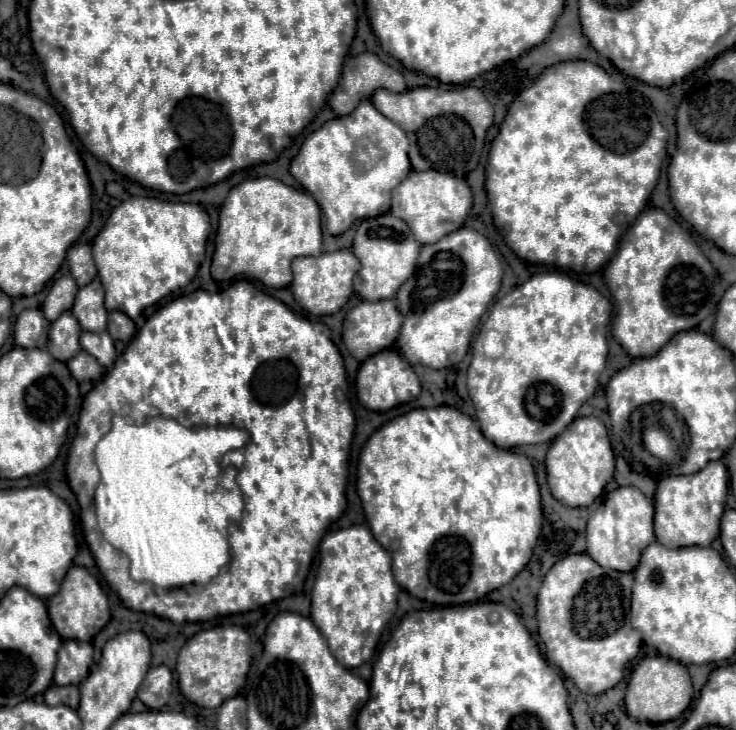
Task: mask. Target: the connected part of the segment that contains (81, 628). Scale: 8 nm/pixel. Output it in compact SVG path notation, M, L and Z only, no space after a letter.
M71 567L67 571L59 593L47 599L47 607L51 623L63 639L91 641L111 619L107 595L103 593L99 581L85 567Z

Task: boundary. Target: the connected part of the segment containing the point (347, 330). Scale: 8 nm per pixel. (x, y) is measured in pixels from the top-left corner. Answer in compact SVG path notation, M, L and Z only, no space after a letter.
M383 299L377 303L361 301L357 307L353 307L343 323L343 343L347 351L357 359L365 361L367 357L375 355L375 351L383 351L393 345L393 341L399 335L399 327L403 323L403 315L399 315L399 309L393 299Z

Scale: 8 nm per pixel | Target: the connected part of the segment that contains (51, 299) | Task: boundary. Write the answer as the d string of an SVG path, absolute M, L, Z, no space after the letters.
M71 275L59 277L57 281L53 281L45 303L43 303L43 315L49 321L55 321L63 311L69 311L73 307L73 299L77 295L77 283Z

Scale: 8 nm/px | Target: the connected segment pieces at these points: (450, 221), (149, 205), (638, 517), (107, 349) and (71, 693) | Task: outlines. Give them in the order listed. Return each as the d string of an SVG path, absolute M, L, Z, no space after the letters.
M411 171L411 175L393 191L391 213L411 227L415 239L419 239L421 245L429 245L463 227L471 205L473 195L465 179L439 171Z
M131 197L123 201L111 213L103 231L93 241L93 259L105 289L105 307L109 311L123 311L133 321L139 321L139 315L149 305L185 287L195 277L205 255L209 233L211 233L209 215L195 203L169 203L151 197Z
M617 487L605 499L603 507L587 523L587 555L605 569L631 573L639 563L641 551L655 541L653 503L637 487Z
M81 333L81 347L83 351L91 353L105 369L111 369L115 363L115 347L107 333Z
M51 685L45 693L47 705L69 705L71 709L79 707L79 689L77 687L55 687Z

